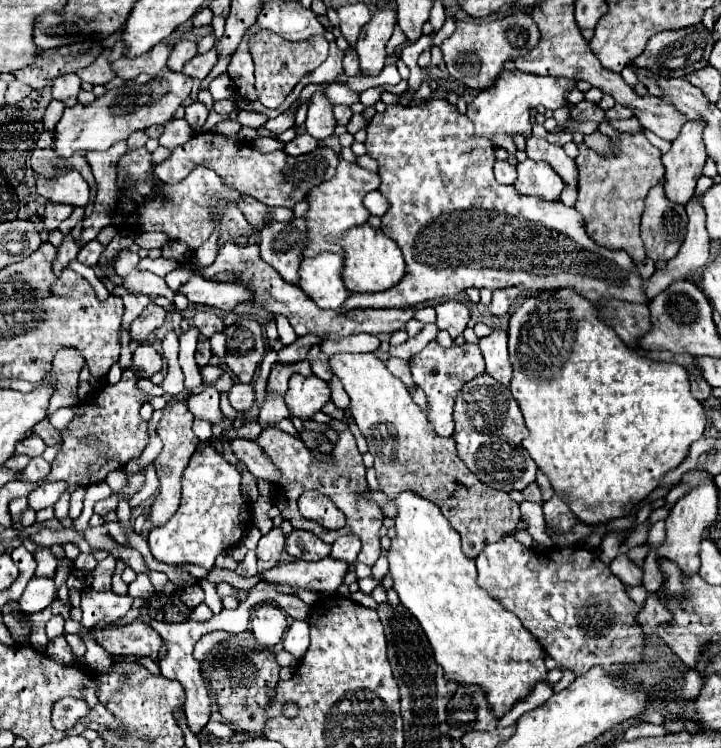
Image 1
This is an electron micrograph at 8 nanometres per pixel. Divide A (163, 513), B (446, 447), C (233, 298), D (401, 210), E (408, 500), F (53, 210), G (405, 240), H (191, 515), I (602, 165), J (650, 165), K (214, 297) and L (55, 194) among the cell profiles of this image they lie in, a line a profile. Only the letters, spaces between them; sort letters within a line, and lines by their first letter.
A
B
C K
D G
E
F
H
I J
L

